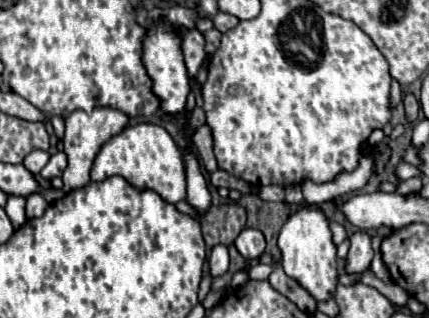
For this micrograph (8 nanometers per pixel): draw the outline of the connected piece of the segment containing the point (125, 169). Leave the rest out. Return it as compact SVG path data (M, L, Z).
M153 123L129 125L121 133L113 135L113 139L109 139L101 147L91 169L91 181L105 181L107 177L113 175L121 175L137 189L155 191L167 203L179 203L185 199L185 167L181 151L175 145L173 137L159 125Z

